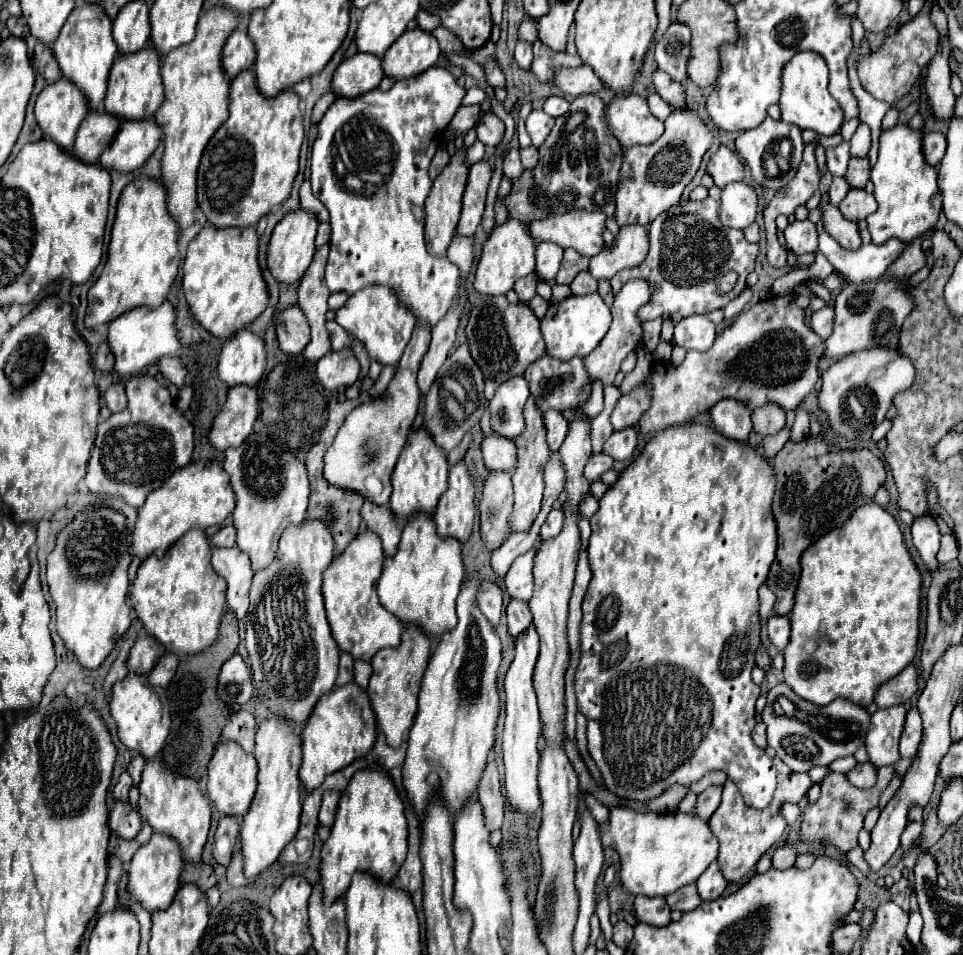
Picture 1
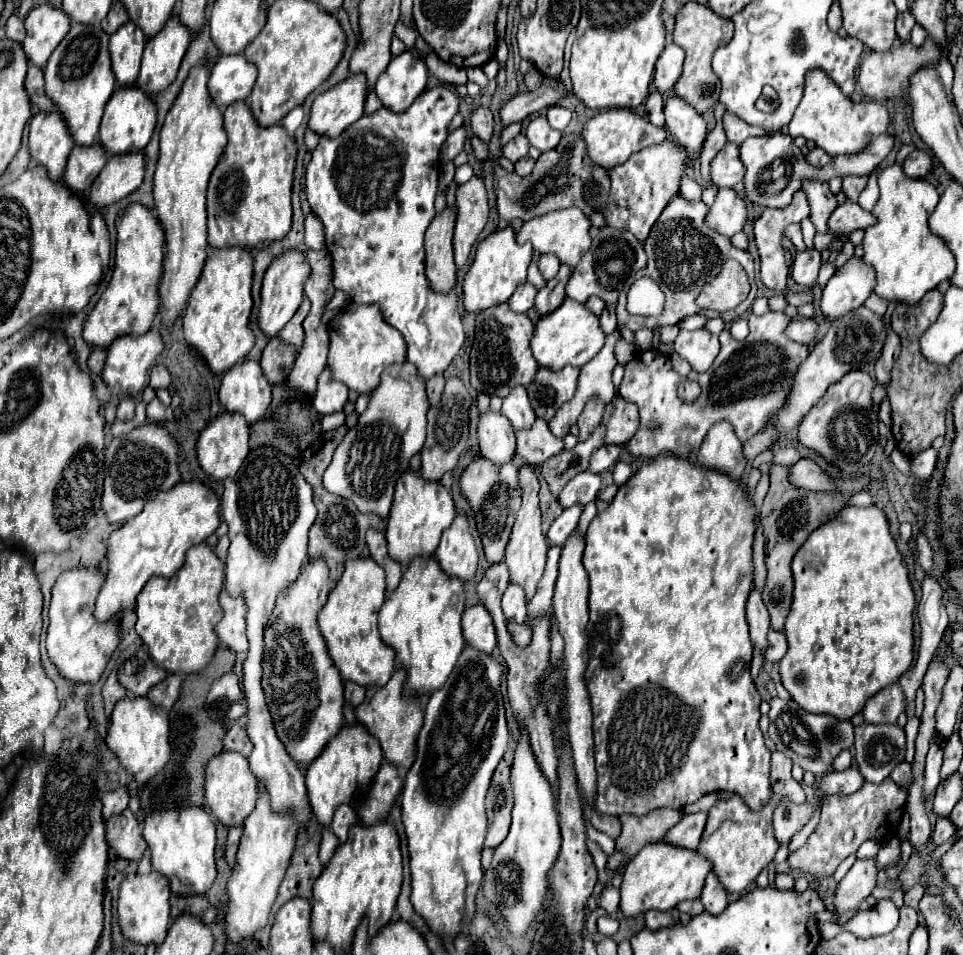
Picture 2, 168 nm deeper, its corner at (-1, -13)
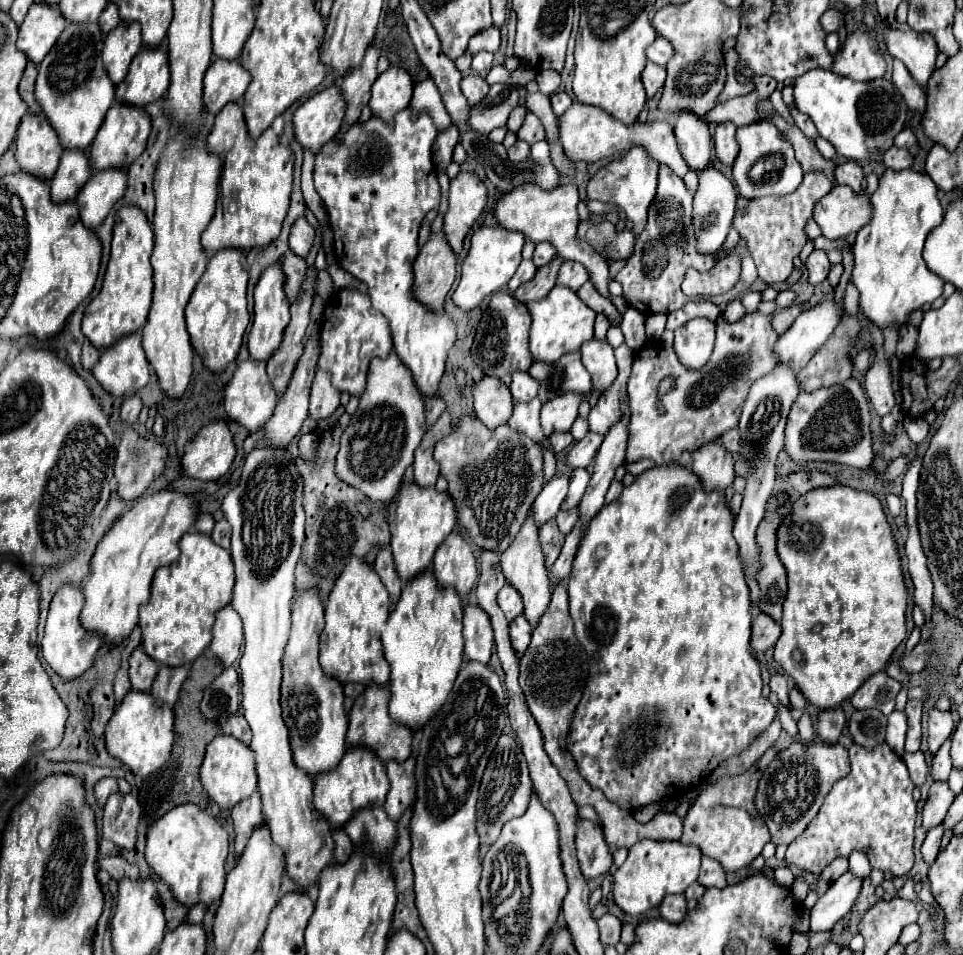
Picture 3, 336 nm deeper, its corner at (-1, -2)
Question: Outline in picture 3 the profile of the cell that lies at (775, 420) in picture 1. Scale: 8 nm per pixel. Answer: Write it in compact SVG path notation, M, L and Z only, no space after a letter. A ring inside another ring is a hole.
M731 429L729 433L721 435L721 441L723 441L723 445L725 445L731 453L739 453L739 451L741 451L741 435L739 435L739 429Z

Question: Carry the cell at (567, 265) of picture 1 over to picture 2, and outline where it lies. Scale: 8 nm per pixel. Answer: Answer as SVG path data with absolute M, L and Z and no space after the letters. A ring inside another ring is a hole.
M561 266L557 276L553 280L549 280L539 292L537 292L537 298L535 298L535 306L533 310L539 312L541 316L557 310L561 306L561 302L565 300L565 284L569 280L569 274L571 274L571 268L569 266Z

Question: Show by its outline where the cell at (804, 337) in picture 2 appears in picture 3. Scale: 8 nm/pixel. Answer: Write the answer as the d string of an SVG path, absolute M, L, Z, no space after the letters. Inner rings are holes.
M797 305L787 307L787 309L777 309L777 311L773 313L773 329L777 329L777 333L783 335L783 333L793 325L793 321L799 317L801 311L803 311L803 309L797 307Z

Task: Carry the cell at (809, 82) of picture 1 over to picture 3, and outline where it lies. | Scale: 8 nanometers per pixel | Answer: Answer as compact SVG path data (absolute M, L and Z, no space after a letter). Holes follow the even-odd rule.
M811 69L809 73L797 77L793 85L797 109L809 115L819 135L847 159L863 161L873 153L885 153L885 149L893 145L893 137L905 125L901 117L903 97L887 79L853 81L833 71Z

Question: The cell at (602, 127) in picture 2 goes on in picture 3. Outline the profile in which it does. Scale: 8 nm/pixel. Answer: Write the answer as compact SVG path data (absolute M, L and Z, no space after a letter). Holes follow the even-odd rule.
M573 103L559 119L559 131L561 131L561 145L565 155L571 161L585 161L585 163L595 163L599 159L609 159L621 151L627 151L635 145L643 145L647 147L647 151L651 153L651 157L655 157L655 161L665 163L667 167L671 167L673 173L677 173L679 177L685 177L689 171L689 165L685 163L685 159L679 153L675 135L673 135L673 127L667 121L635 121L633 125L625 125L613 117L609 117L609 113L605 113L603 109L595 107L595 105L583 105L583 103Z

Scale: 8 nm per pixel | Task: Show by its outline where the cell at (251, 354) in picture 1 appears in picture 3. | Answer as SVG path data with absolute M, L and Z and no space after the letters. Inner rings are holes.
M253 359L241 361L237 365L231 381L225 387L225 411L227 411L229 419L237 421L239 425L247 427L253 433L261 425L265 425L265 421L271 417L275 403L277 403L277 393L275 393L271 379L267 375L265 361L253 361Z

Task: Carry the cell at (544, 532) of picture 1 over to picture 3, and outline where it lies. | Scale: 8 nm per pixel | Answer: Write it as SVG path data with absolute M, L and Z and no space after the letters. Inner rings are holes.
M575 469L571 475L571 485L569 485L569 493L561 505L561 511L571 511L577 507L577 501L581 501L581 495L585 493L587 485L589 485L589 471L587 469Z

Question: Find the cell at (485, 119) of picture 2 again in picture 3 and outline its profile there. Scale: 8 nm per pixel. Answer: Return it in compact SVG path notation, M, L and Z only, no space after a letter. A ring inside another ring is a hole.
M469 75L469 77L463 77L461 81L461 91L465 95L465 99L469 101L469 105L477 105L485 99L487 91L489 91L489 85L483 77L479 75Z

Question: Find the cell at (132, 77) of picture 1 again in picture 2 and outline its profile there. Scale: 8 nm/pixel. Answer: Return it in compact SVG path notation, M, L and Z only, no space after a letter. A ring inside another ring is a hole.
M135 86L129 88L117 88L105 106L105 116L101 120L101 130L99 130L99 144L105 148L109 156L117 154L127 154L127 152L137 152L143 150L155 130L157 124L157 108L149 96L143 92L137 92Z

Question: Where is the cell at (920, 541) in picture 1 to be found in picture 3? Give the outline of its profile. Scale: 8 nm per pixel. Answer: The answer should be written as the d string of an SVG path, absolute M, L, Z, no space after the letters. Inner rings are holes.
M893 711L887 725L887 745L901 757L905 753L905 735L907 735L907 715L905 711Z

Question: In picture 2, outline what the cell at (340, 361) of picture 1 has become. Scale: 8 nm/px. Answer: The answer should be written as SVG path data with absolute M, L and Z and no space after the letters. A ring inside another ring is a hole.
M325 368L319 376L317 382L317 390L313 396L313 408L317 414L325 416L325 414L333 414L333 412L341 412L345 402L347 402L347 388L345 384L333 380L331 370Z

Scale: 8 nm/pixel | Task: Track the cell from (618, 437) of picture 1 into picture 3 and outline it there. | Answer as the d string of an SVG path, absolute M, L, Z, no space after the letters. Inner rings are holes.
M589 431L581 441L577 441L573 445L573 449L567 453L567 463L577 469L577 467L591 467L593 457L597 455L597 449L603 441L603 435L597 435L593 431Z

